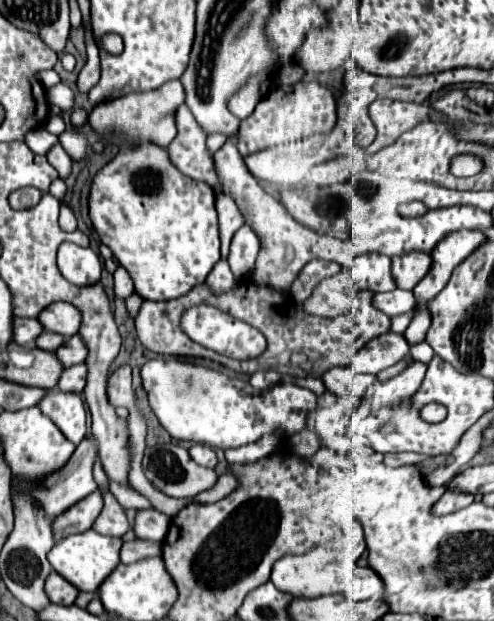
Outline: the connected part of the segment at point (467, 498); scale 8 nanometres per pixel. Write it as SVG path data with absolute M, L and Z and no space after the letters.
M446 491L436 503L434 503L434 509L432 513L434 515L446 515L446 513L454 513L458 509L464 509L466 505L470 505L476 497L470 495L470 493L454 493L454 491Z

